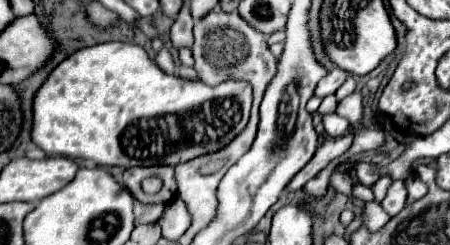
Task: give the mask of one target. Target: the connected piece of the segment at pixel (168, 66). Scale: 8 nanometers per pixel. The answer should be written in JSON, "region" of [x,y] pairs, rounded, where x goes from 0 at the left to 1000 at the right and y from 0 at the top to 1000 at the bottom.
{"region":[[[360,196],[360,204],[351,212],[351,229],[342,237],[342,253],[347,253],[347,269],[351,269],[360,294],[387,302],[387,253],[382,253],[382,229],[378,229],[373,196]]]}

